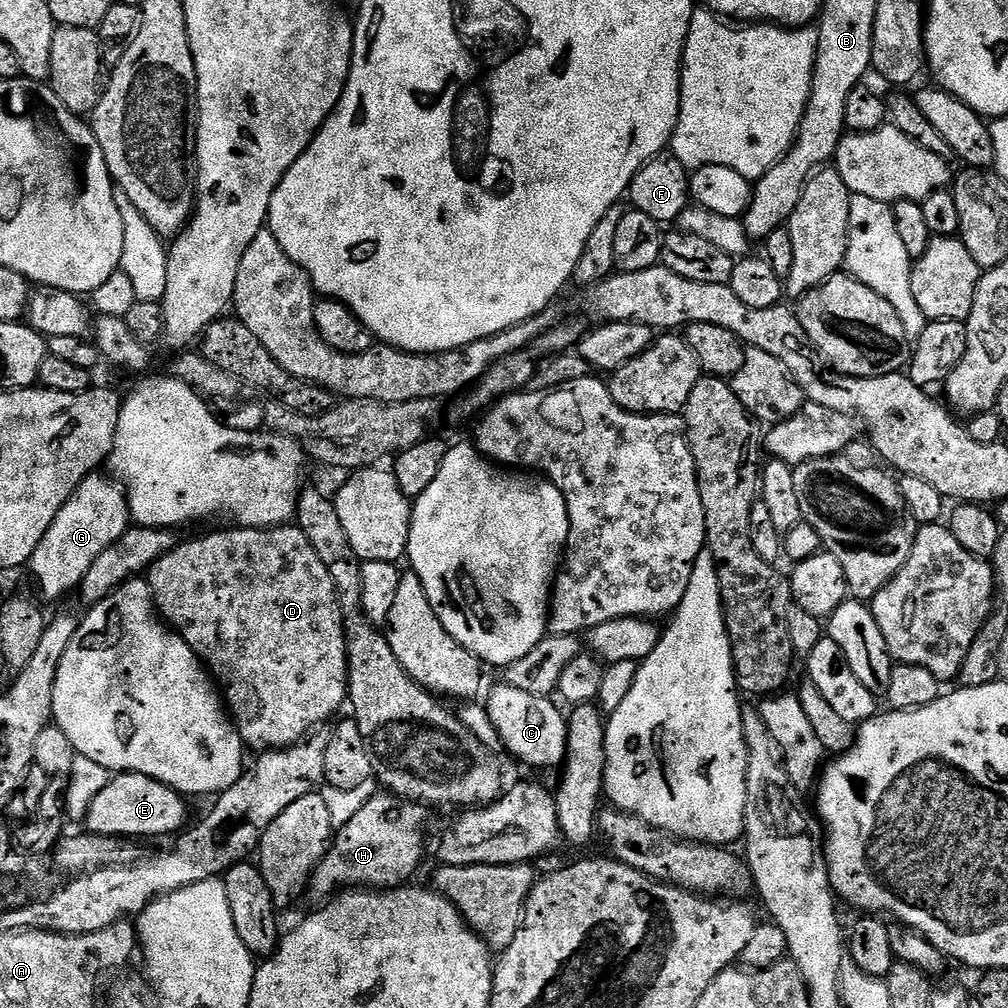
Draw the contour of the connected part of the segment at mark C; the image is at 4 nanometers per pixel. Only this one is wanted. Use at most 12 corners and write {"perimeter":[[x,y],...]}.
{"perimeter":[[497,684],[486,707],[501,745],[532,768],[568,759],[557,701]]}

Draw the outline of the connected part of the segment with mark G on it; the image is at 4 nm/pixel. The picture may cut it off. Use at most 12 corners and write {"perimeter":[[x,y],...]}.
{"perimeter":[[111,475],[80,483],[30,569],[41,594],[75,593],[129,530]]}

